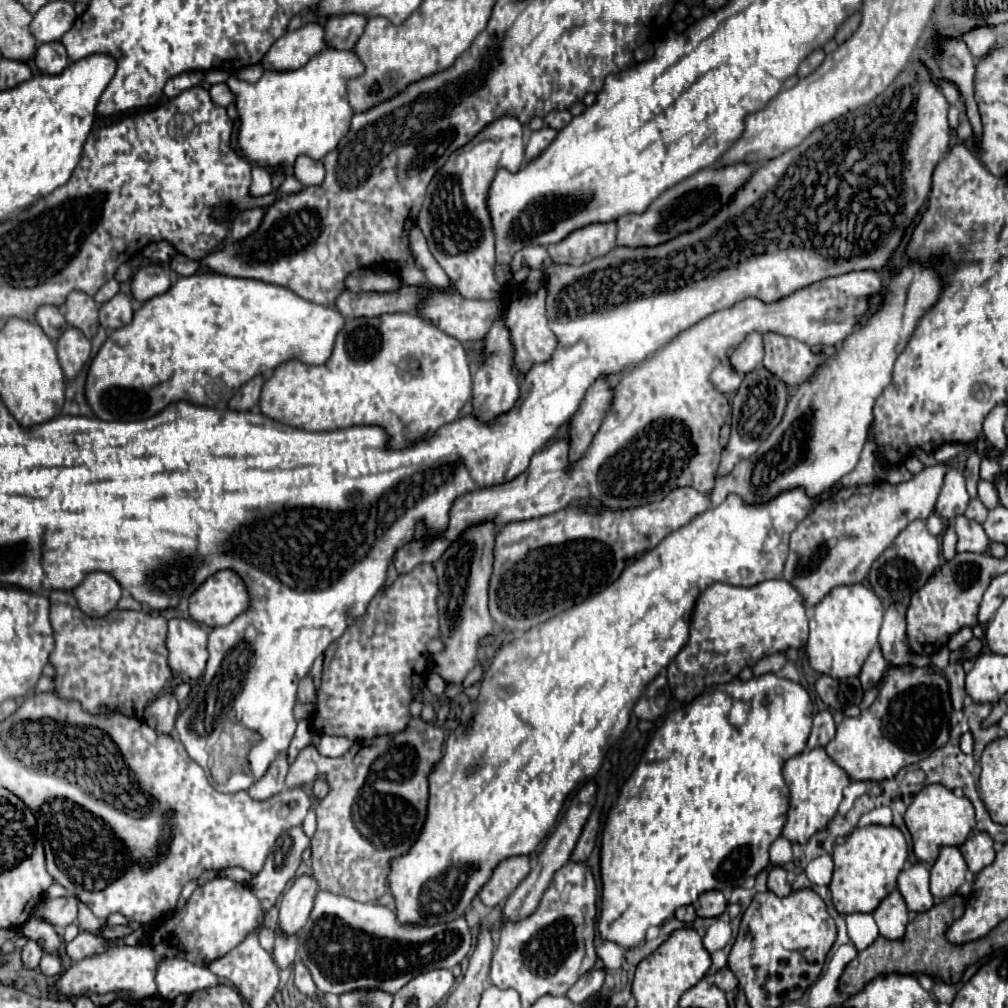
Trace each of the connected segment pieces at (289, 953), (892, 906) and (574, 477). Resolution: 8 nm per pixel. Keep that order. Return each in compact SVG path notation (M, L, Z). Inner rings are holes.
M276 932L276 946L274 946L274 952L272 952L272 958L274 962L280 966L280 968L286 968L294 962L296 958L296 948L298 948L298 938L296 934L292 936L286 936L282 932Z
M894 890L892 894L888 894L880 906L872 912L880 934L888 940L898 940L904 936L906 924L908 924L908 910L906 904L902 900L902 894L898 890Z
M874 270L848 272L814 282L772 304L746 298L732 308L704 318L646 362L618 378L610 410L582 458L570 462L568 438L562 438L536 452L526 472L518 478L460 496L450 510L450 526L442 536L436 536L428 546L416 540L398 550L394 560L398 574L408 574L422 562L434 564L444 550L474 524L478 526L492 520L496 528L502 528L508 522L530 520L562 510L576 498L596 498L606 508L618 510L662 500L678 486L712 492L722 452L718 434L732 408L728 398L712 386L710 372L726 358L726 352L756 330L760 334L776 332L780 336L798 338L808 344L812 352L822 354L858 328L870 312L870 298L882 292L882 286L884 282Z

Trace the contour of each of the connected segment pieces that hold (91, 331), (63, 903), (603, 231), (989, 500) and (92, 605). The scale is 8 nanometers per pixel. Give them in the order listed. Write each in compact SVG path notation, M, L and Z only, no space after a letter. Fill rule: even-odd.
M80 290L68 294L64 302L64 316L70 326L82 330L88 338L92 338L98 330L98 304L94 302L92 296Z
M62 896L62 898L54 898L54 900L44 900L36 906L34 916L44 918L46 922L54 924L56 928L66 928L78 916L78 898Z
M616 222L590 224L572 232L558 244L548 246L548 252L558 264L582 266L598 256L608 254L616 246Z
M980 480L980 482L978 482L978 498L982 500L982 504L988 509L996 508L1000 505L994 484L992 484L992 482L986 482L986 480Z
M92 572L84 582L72 592L80 610L92 618L102 618L112 612L120 600L120 584L106 572Z

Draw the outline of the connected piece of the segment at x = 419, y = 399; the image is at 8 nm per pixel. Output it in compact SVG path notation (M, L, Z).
M412 312L346 320L326 364L306 366L300 360L288 360L272 372L262 388L260 410L282 424L302 430L338 430L356 424L378 424L384 426L390 436L390 448L404 448L422 440L422 436L434 434L442 424L456 420L470 396L470 358L464 344L444 334L424 316Z

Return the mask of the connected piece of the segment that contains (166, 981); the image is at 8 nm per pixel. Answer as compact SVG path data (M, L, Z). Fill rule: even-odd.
M168 958L158 966L156 986L164 1000L174 1000L180 994L192 994L218 984L218 976L208 968L196 966L184 958Z

